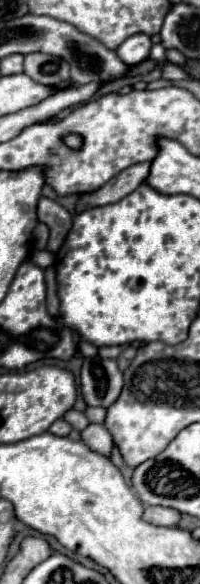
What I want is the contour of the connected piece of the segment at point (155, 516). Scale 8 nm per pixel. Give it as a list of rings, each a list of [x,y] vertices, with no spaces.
[[[148,505],[144,507],[144,521],[152,525],[162,525],[162,527],[174,527],[180,521],[180,511],[170,509],[170,507],[160,507],[160,505]]]

